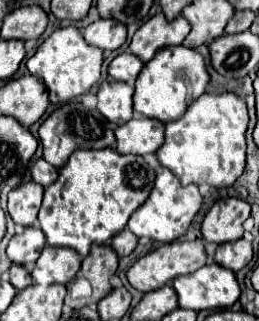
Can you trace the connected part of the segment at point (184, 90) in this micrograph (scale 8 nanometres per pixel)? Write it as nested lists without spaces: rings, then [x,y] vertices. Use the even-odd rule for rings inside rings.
[[[184,45],[176,47],[164,47],[160,49],[152,61],[144,65],[136,79],[136,91],[134,91],[134,111],[144,117],[158,119],[162,123],[180,119],[188,105],[196,101],[202,93],[206,93],[210,77],[206,73],[206,65],[200,53],[194,49],[188,49]]]

